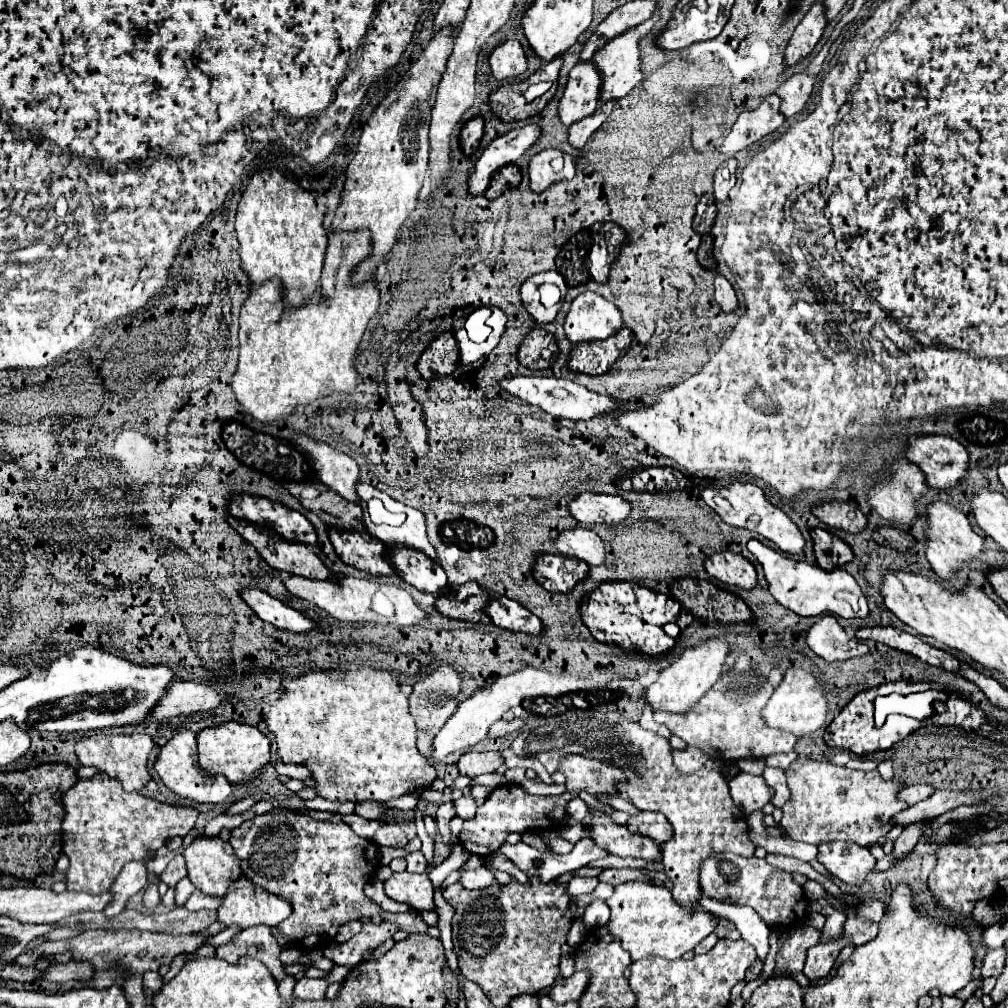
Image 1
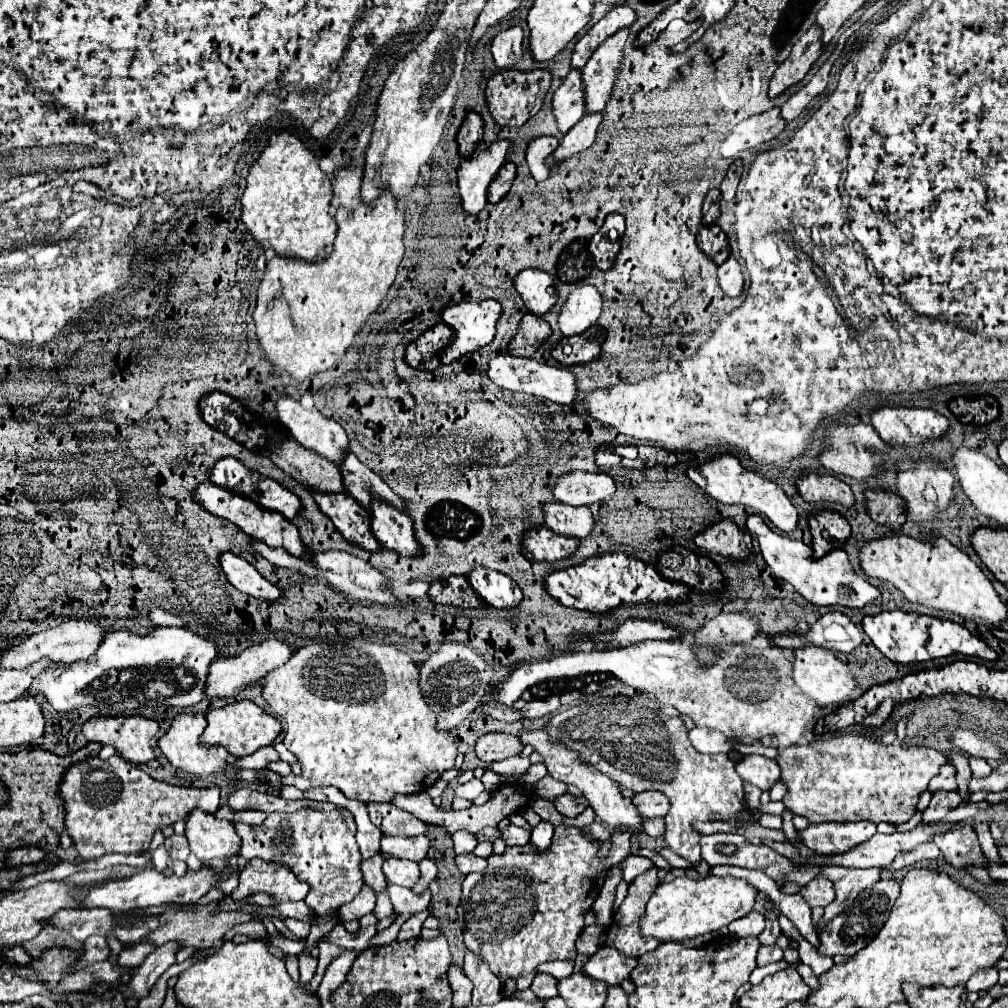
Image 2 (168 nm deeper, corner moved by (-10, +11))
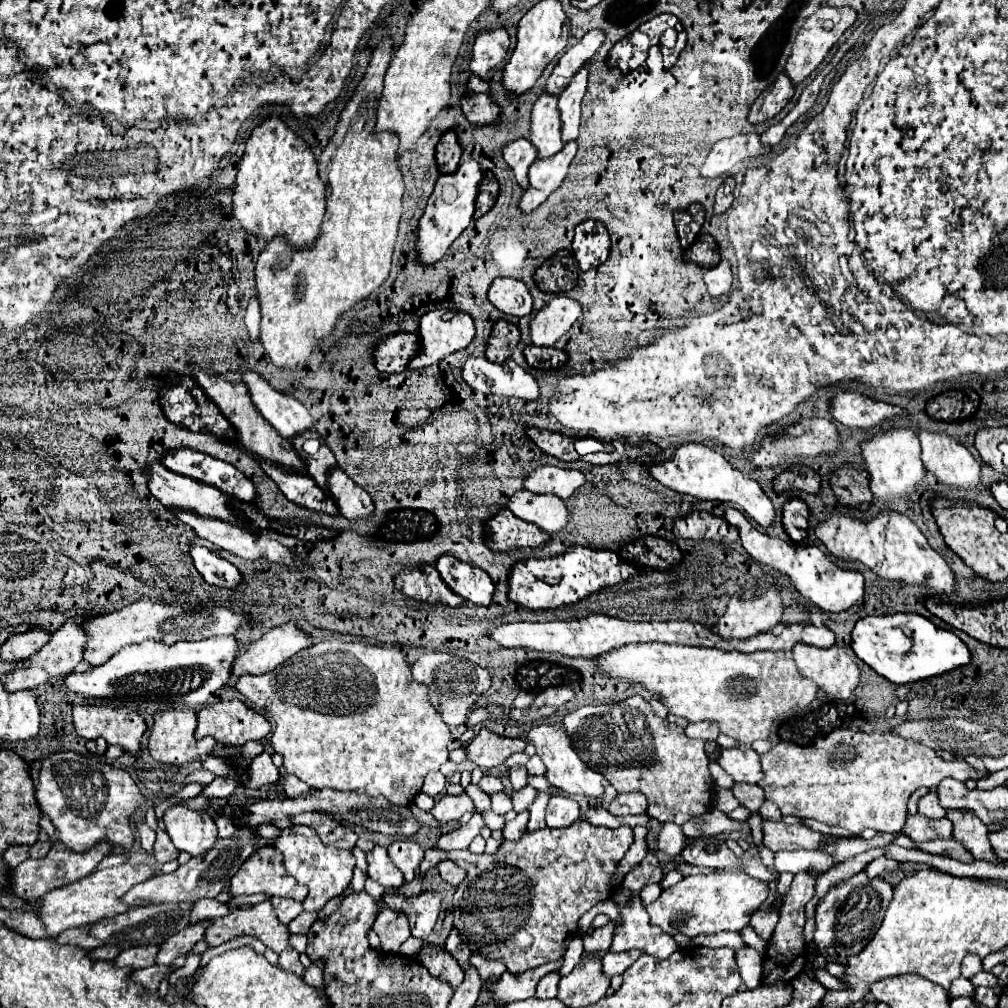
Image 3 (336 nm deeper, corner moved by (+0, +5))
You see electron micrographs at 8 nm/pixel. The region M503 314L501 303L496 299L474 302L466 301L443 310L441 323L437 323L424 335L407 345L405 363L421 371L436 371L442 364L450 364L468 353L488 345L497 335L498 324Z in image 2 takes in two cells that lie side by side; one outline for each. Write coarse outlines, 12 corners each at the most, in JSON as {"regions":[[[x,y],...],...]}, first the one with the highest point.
{"regions":[[[496,299],[443,310],[454,332],[442,351],[450,364],[488,345],[503,314]],[[437,323],[407,345],[405,363],[436,371],[453,329]]]}

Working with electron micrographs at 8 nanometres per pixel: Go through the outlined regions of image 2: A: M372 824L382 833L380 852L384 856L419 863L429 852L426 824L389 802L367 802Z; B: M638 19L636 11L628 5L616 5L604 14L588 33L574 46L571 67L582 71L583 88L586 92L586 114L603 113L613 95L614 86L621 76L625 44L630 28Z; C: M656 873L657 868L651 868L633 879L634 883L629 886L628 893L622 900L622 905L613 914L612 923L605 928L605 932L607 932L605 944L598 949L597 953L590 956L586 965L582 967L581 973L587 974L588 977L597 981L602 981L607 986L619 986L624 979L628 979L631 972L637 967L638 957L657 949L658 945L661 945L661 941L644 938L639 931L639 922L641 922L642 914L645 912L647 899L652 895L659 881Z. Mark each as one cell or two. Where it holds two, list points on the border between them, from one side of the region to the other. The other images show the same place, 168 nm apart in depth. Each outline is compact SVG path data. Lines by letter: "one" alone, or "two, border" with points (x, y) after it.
A: two, border (424, 835), (403, 835), (383, 836)
B: two, border (629, 28), (625, 26), (608, 36), (591, 53), (581, 69)
C: two, border (604, 945), (613, 946), (619, 952), (637, 958)

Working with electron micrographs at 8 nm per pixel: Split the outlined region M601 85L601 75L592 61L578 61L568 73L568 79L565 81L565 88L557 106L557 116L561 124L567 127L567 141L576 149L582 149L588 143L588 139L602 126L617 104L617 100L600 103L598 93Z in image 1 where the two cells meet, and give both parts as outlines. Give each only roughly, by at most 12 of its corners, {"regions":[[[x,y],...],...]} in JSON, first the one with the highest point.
{"regions":[[[578,61],[568,73],[557,106],[569,127],[592,115],[601,75]],[[617,100],[592,115],[567,127],[567,141],[582,149],[606,121]]]}

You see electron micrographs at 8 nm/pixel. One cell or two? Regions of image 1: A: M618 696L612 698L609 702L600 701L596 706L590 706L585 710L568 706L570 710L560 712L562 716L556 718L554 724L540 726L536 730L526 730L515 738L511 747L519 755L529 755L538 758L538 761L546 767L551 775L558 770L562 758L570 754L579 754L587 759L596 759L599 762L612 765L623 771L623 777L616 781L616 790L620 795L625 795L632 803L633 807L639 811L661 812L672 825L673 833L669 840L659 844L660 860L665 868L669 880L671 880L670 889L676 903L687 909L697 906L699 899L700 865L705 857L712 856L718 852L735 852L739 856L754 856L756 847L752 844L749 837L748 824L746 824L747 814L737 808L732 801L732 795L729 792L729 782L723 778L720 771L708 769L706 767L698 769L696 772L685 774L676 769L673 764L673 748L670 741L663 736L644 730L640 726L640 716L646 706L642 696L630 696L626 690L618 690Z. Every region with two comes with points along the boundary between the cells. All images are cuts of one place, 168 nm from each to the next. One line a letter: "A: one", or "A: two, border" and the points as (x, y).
A: one

